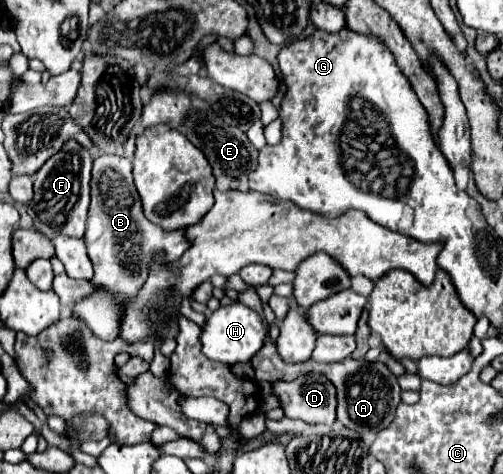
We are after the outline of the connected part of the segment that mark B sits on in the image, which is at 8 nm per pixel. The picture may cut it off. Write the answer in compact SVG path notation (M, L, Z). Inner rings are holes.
M103 155L97 157L91 171L91 207L87 217L85 245L89 259L93 261L93 281L103 289L93 293L87 299L75 303L71 315L87 321L87 327L95 337L103 341L113 341L119 335L119 321L123 317L123 303L127 297L137 295L141 285L147 279L147 269L151 255L159 249L165 251L167 261L175 261L189 247L183 229L163 231L159 225L153 225L141 209L137 189L131 175L131 159L123 155ZM131 247L137 247L135 253L129 253Z

